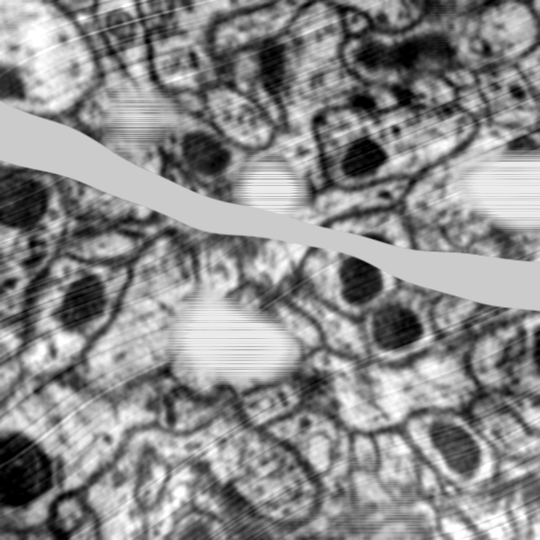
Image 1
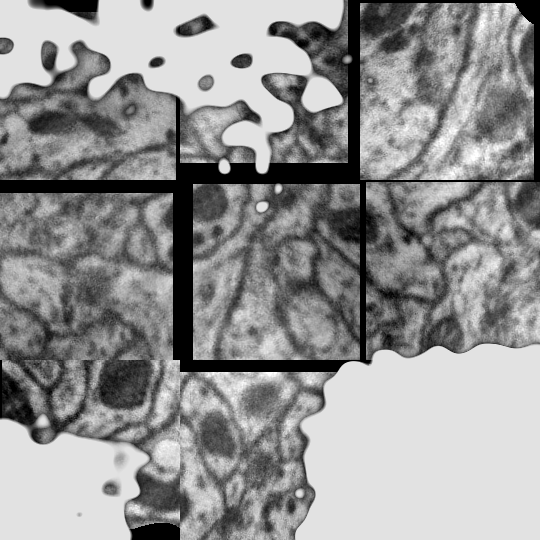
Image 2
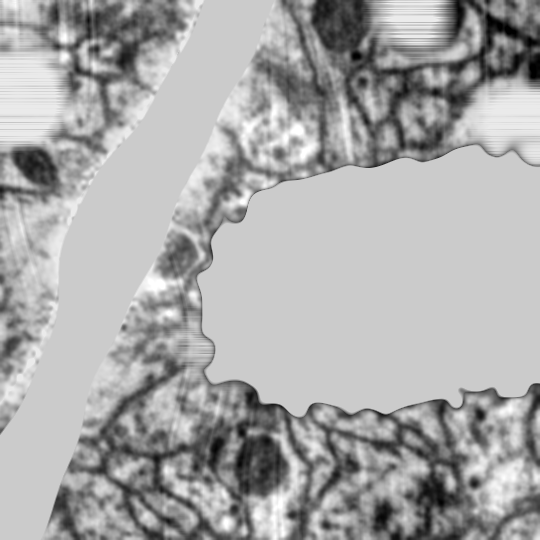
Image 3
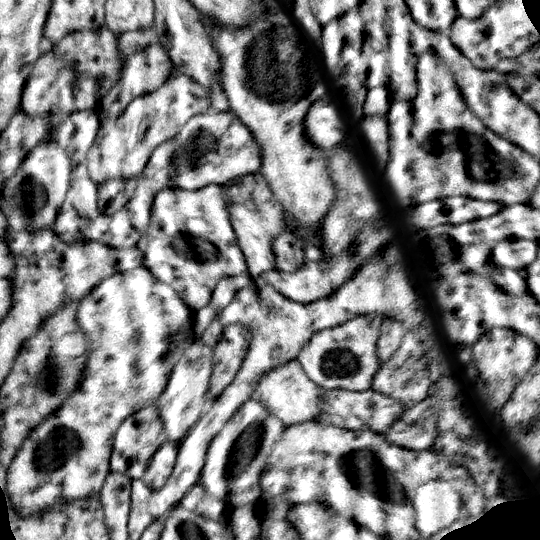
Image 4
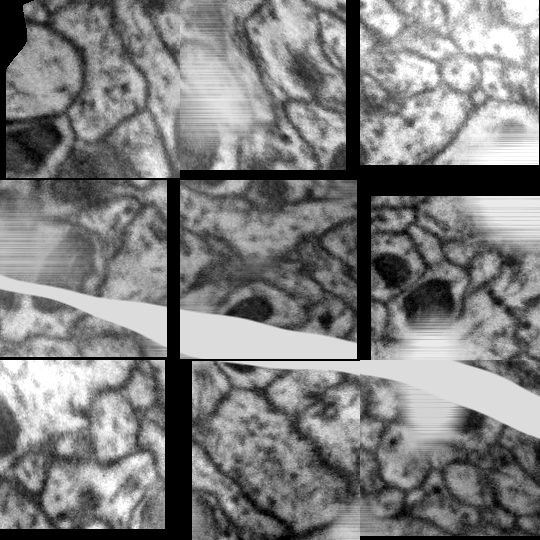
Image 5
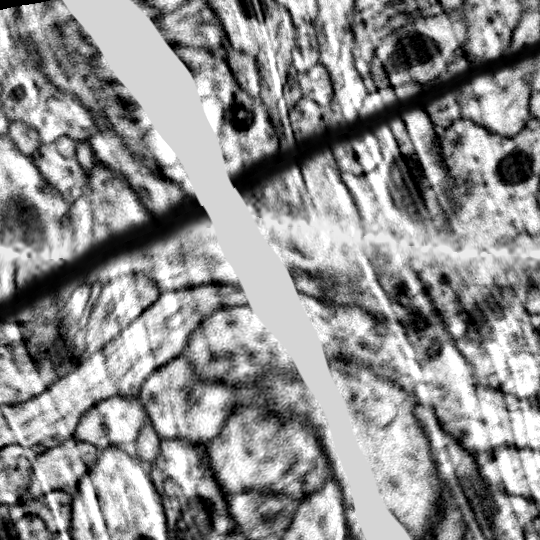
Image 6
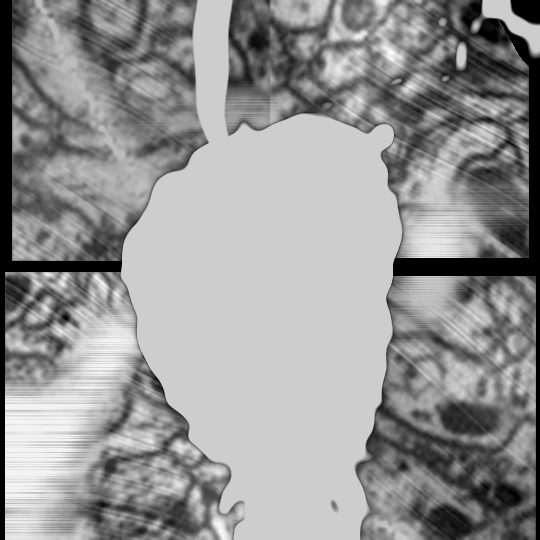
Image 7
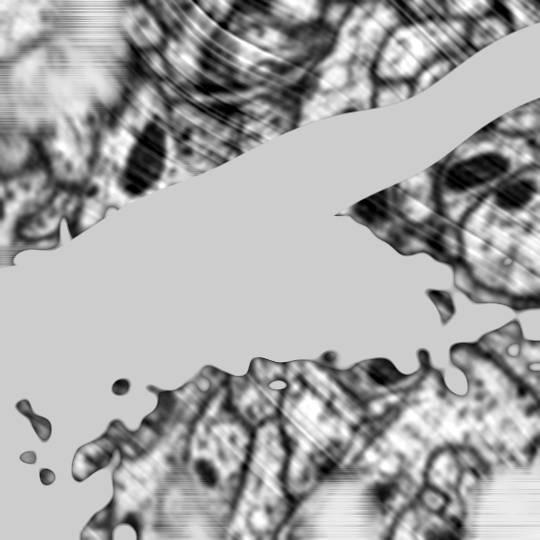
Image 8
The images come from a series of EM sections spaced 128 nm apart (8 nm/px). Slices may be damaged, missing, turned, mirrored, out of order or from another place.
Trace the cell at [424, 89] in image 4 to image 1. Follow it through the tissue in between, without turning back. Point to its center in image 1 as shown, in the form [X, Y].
[180, 59]

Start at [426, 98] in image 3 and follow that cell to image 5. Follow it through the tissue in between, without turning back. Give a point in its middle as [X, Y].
[113, 429]

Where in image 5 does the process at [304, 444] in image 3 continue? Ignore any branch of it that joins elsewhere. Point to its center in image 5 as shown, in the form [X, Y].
[232, 3]

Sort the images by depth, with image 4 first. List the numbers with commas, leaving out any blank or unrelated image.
4, 2, 3, 5, 1, 7, 6, 8

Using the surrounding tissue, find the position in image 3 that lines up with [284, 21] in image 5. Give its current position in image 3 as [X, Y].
[282, 497]

